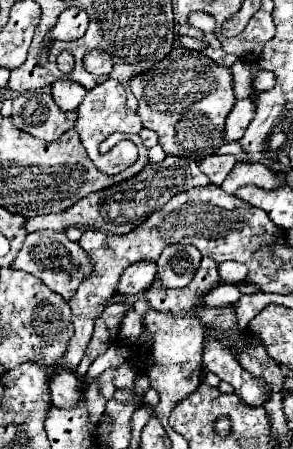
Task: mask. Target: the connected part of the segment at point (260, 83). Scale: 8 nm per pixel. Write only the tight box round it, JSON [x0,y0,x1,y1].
[254,70,276,92]

